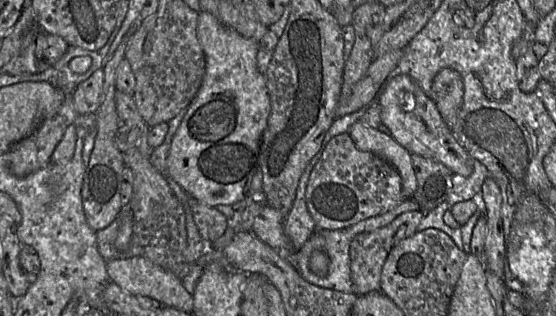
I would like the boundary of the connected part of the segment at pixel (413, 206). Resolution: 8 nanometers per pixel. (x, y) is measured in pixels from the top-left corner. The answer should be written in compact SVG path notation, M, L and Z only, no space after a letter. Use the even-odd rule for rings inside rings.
M406 199L397 207L388 211L387 213L360 221L359 223L350 227L339 230L317 230L306 241L306 243L301 247L299 251L295 251L284 256L292 263L292 265L297 269L301 276L309 283L321 288L332 289L343 293L355 293L354 286L351 280L350 269L351 241L360 233L370 232L385 227L399 215L412 211L421 212L418 203L414 199ZM314 250L324 250L330 258L329 271L326 277L317 276L312 272L310 268L310 257Z

